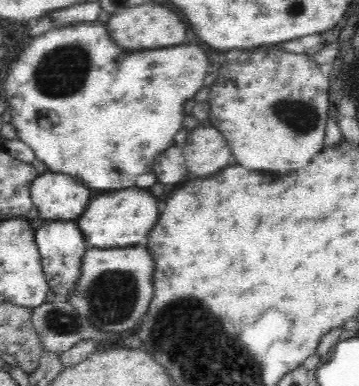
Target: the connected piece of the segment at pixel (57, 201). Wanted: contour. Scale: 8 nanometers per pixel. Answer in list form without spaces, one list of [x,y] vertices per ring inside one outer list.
[[[46,171],[32,181],[30,188],[33,205],[39,210],[42,220],[76,220],[90,202],[90,190],[83,184],[76,184],[72,176]]]

